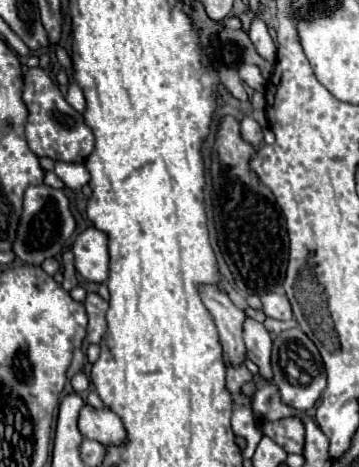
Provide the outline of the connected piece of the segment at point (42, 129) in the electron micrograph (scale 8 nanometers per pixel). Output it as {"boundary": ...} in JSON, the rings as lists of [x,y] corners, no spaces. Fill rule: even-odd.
{"boundary":[[[37,67],[29,69],[25,75],[25,91],[23,91],[23,101],[29,109],[29,119],[27,119],[27,143],[31,151],[37,157],[49,157],[53,161],[67,161],[67,163],[85,163],[89,153],[95,147],[93,133],[83,121],[83,115],[77,113],[63,97],[59,91],[57,83],[51,79],[51,75]]]}

